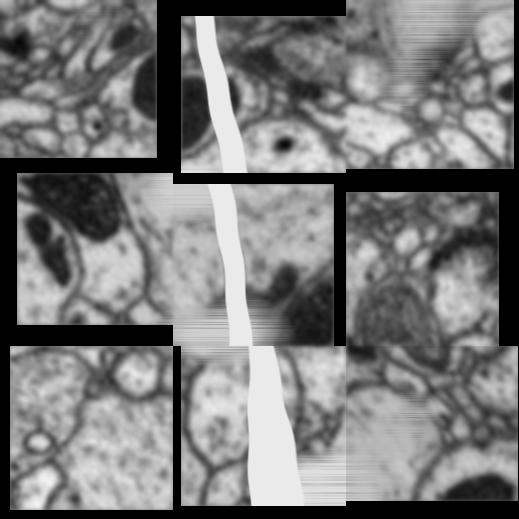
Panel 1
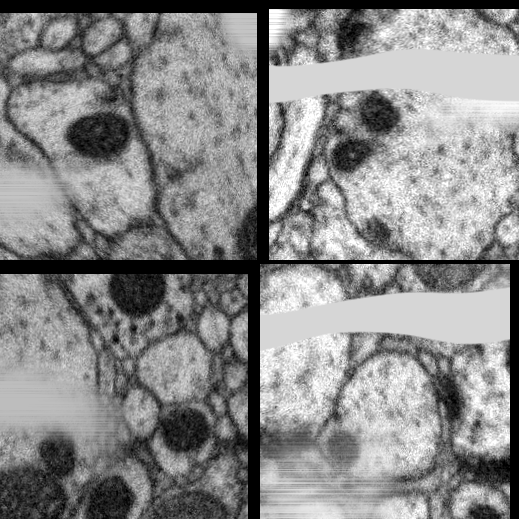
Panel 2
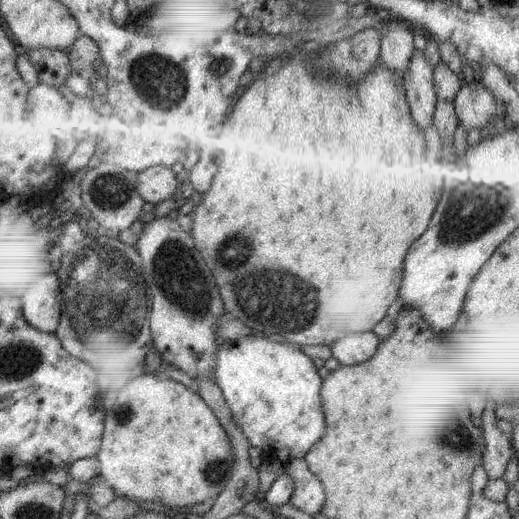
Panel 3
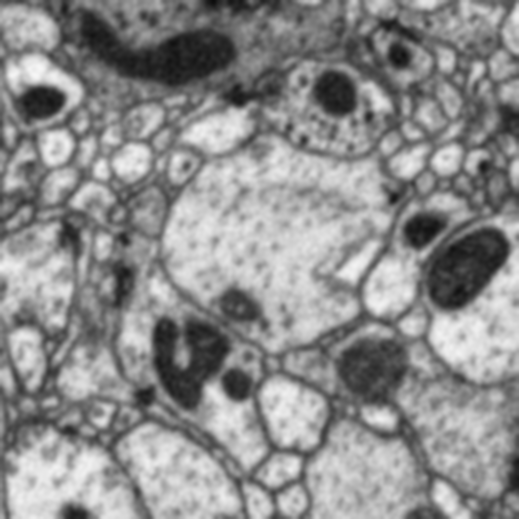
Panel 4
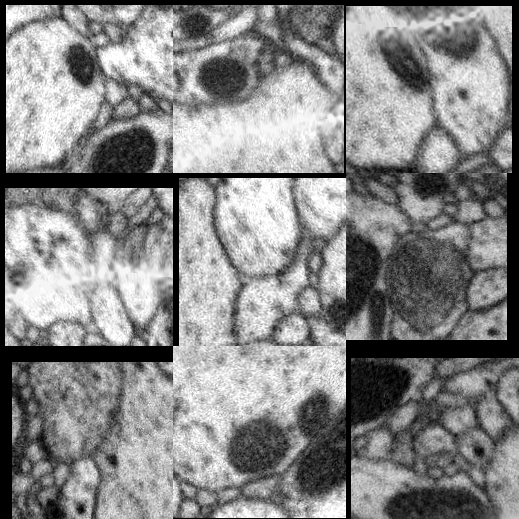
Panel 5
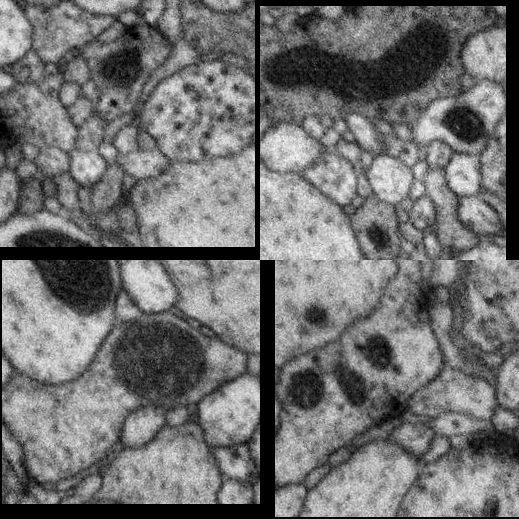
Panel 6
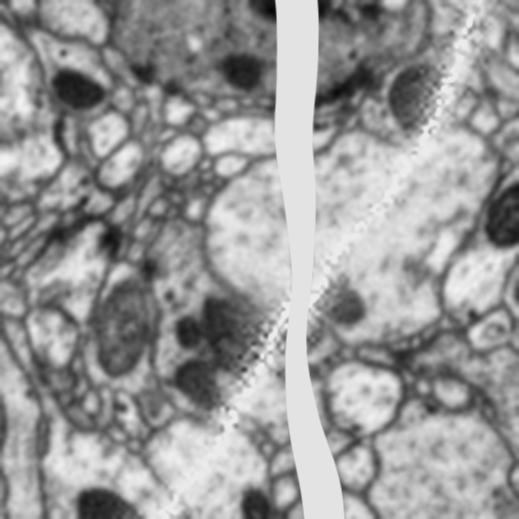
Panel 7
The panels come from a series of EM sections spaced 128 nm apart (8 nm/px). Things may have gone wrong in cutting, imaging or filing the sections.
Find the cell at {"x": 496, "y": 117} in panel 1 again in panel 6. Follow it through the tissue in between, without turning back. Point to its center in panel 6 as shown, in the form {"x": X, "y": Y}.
{"x": 463, "y": 173}

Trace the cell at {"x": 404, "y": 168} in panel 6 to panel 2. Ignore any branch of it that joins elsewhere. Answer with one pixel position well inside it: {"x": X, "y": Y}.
{"x": 142, "y": 414}

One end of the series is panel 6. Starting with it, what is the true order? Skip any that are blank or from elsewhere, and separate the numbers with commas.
6, 4, 7, 1, 5, 3, 2

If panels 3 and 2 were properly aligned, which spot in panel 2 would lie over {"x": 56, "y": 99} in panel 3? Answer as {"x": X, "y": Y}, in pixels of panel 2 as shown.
{"x": 240, "y": 326}

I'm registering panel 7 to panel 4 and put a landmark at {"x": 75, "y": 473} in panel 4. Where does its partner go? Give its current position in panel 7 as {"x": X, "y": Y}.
{"x": 112, "y": 473}

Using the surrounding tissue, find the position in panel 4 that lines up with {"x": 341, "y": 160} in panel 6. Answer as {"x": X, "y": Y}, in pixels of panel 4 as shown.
{"x": 178, "y": 142}

